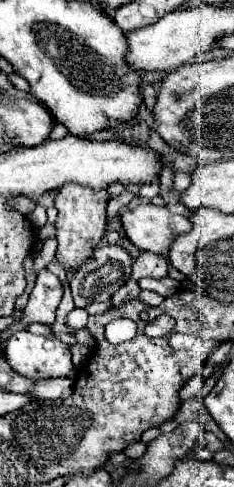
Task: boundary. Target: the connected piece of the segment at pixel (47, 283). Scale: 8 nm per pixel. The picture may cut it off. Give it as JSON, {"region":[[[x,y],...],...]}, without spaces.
{"region":[[[43,268],[37,275],[35,287],[29,295],[29,303],[23,313],[23,323],[45,323],[53,325],[55,323],[55,309],[59,307],[63,297],[63,283],[59,281],[57,275],[49,273],[47,268]]]}

